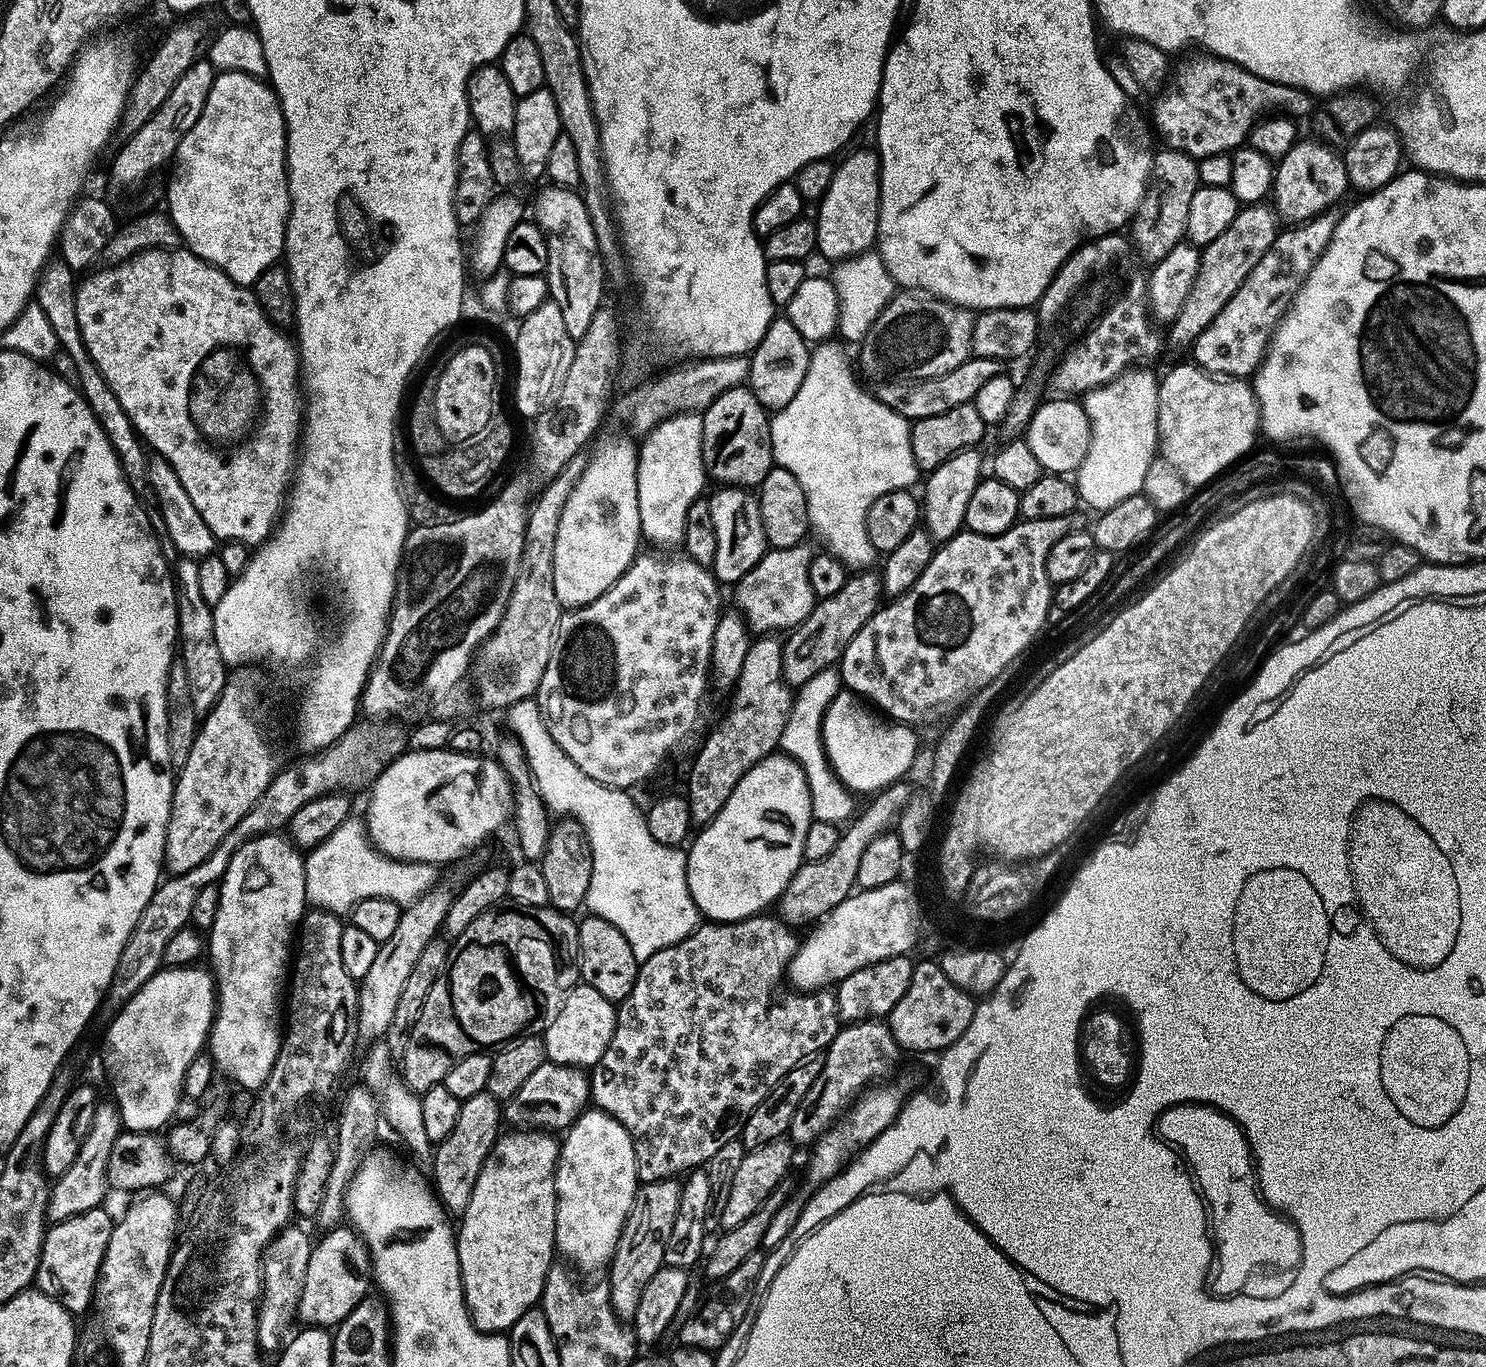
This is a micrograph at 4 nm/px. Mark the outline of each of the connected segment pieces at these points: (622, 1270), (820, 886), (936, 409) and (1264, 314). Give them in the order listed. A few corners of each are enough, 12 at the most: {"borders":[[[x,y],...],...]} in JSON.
{"borders":[[[681,1181],[643,1185],[610,1265],[617,1318],[634,1320],[666,1267]],[[899,782],[855,817],[828,858],[805,863],[779,919],[815,925],[857,891],[862,854],[914,793]],[[972,357],[940,379],[881,383],[880,404],[909,422],[973,403],[1005,375]],[[1328,214],[1277,235],[1196,339],[1194,360],[1248,380],[1324,255]]]}

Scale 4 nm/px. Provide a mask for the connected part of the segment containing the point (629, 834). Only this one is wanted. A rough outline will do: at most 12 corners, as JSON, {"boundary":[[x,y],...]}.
{"boundary":[[506,712],[549,813],[586,829],[587,911],[643,962],[701,927],[688,858],[627,791]]}

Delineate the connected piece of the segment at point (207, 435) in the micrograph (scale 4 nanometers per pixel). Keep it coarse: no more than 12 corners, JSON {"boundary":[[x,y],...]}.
{"boundary":[[187,250],[93,271],[78,326],[220,542],[286,511],[293,341]]}

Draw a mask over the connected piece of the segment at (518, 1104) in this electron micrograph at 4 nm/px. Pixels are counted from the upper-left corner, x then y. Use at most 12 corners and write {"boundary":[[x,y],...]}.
{"boundary":[[546,1063],[504,1108],[513,1127],[567,1131],[591,1103],[581,1068]]}

